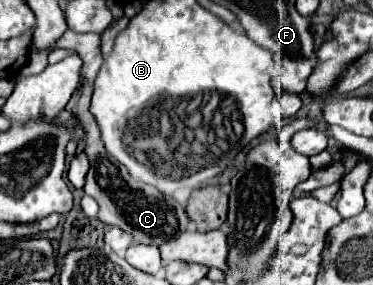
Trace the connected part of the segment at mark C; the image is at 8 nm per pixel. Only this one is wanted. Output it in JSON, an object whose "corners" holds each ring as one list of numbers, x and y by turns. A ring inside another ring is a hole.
{"corners":[[66,30,64,36,56,42,54,49,63,48,76,50,78,56,84,60,84,66,82,66,82,80,80,80,80,86,78,90,74,92,70,104,68,104,68,112,78,120,80,128,84,130,84,138,86,138,86,146,84,146,84,152,90,160,90,170,88,170,88,176,86,176,86,186,84,186,84,192,88,196,92,196,98,206,100,206,100,214,98,218,104,222,104,224,110,224,110,226,118,226,122,228,124,232,128,232,134,242,138,244,156,244,160,246,162,242,170,240,174,234,178,232,184,232,186,226,188,226,188,216,184,212,184,206,180,206,172,196,168,194,162,194,158,192,154,186,150,184,142,184,138,180,134,180,128,170,116,160,112,158,102,140,100,140,100,132,98,132,98,124,94,120,94,116,90,114,90,96,92,96,92,84,94,84,94,78,102,66,102,54,100,54,100,34,76,34,72,30]]}

